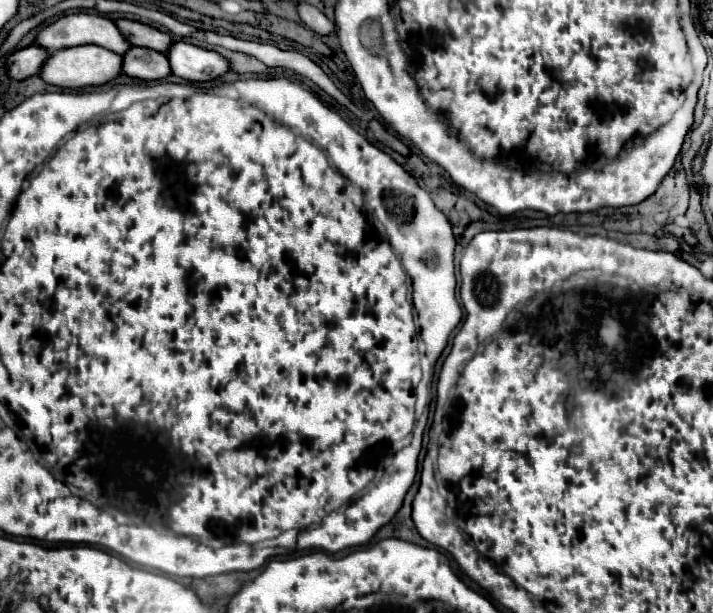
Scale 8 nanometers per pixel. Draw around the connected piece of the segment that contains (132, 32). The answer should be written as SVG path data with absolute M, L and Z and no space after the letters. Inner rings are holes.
M116 19L114 21L118 31L126 37L126 41L130 41L132 45L138 47L148 47L148 49L156 49L160 53L166 51L168 43L172 41L170 35L158 31L152 25L144 25L140 21L132 21L132 19Z

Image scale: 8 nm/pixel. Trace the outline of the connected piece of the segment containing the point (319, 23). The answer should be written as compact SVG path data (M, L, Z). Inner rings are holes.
M298 3L298 5L296 5L296 11L298 11L302 23L308 25L312 31L320 33L320 35L326 35L326 33L330 33L330 31L334 29L334 25L332 25L318 9L314 9L314 7L308 5L308 3Z

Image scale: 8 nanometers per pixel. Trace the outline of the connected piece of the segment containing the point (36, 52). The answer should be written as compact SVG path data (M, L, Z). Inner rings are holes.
M36 45L18 49L6 59L6 75L10 79L26 79L26 77L38 75L40 63L44 63L46 57L48 57L48 51Z

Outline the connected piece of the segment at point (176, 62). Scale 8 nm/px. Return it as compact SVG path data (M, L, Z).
M184 41L170 43L166 57L172 73L186 81L210 81L228 71L228 61L222 55Z

